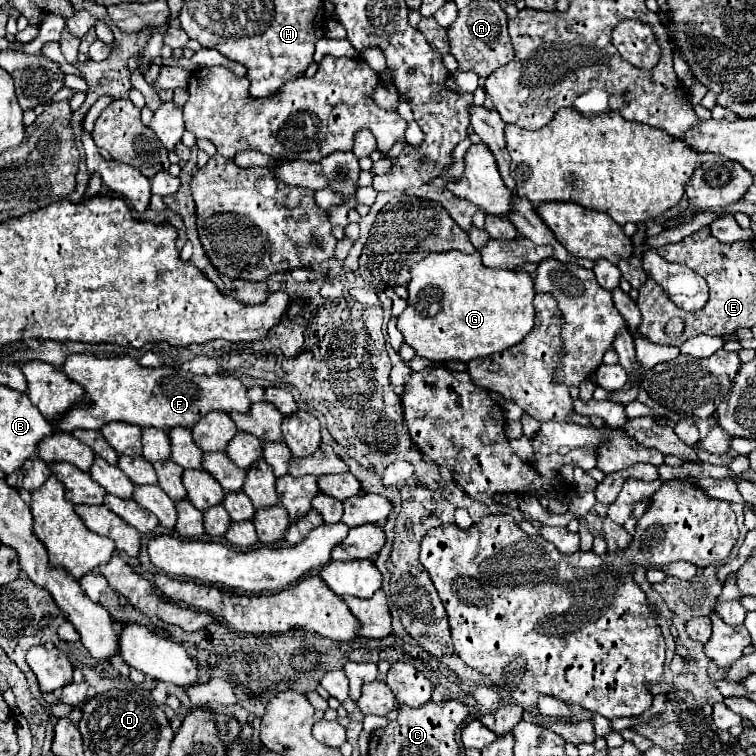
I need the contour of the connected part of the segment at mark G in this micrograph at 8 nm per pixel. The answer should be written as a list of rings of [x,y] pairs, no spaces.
[[[449,250],[441,254],[429,254],[411,268],[411,282],[407,286],[407,308],[399,316],[397,328],[401,330],[405,342],[415,350],[415,354],[431,362],[461,360],[469,362],[475,358],[489,356],[493,352],[503,352],[517,342],[521,342],[533,328],[535,308],[533,308],[533,278],[529,272],[513,272],[503,268],[489,268],[481,262],[481,254],[465,254],[459,250]]]

